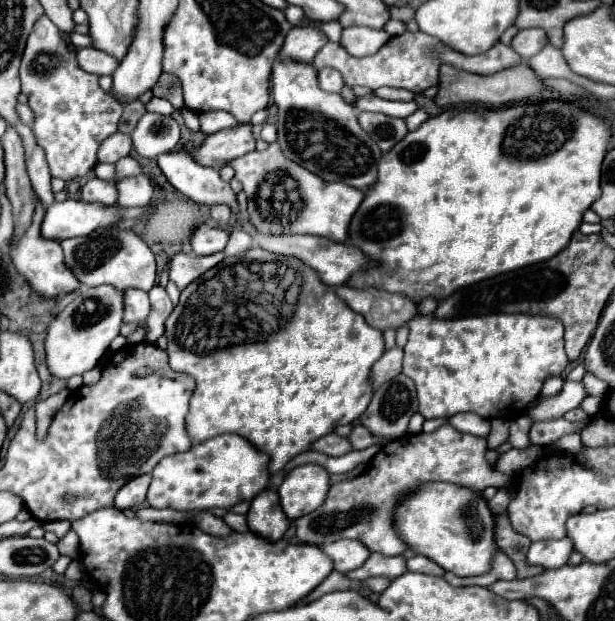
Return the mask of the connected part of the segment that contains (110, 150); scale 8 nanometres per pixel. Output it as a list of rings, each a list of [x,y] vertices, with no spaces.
[[[115,132],[109,138],[105,138],[99,146],[99,162],[115,164],[119,158],[127,156],[131,152],[131,138],[129,134]]]

